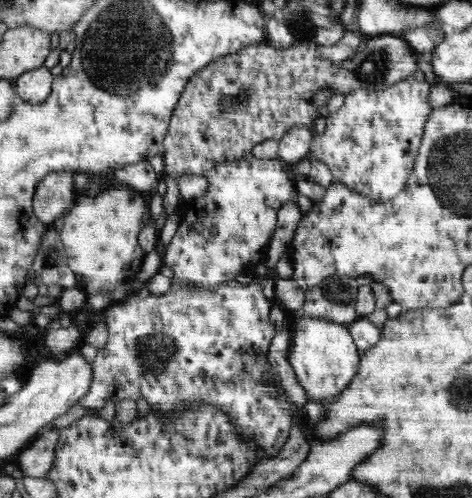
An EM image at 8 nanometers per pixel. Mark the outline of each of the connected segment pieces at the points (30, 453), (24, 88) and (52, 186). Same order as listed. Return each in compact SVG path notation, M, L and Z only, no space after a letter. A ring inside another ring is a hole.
M52 429L35 438L19 455L17 466L25 477L46 477L52 468L53 453L59 440L59 429Z
M44 66L18 76L14 85L19 101L36 105L44 103L50 96L53 78L50 69Z
M50 172L35 188L33 214L45 225L53 224L74 204L73 174L70 172Z

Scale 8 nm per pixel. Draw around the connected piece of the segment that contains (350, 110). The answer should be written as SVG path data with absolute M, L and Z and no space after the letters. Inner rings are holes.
M414 77L381 90L356 89L348 92L344 104L325 118L326 131L315 136L309 154L330 168L335 182L344 184L374 202L387 203L403 190L408 176L415 168L416 155L424 140L424 124L432 114L428 106L428 92L430 86L424 82L416 82Z

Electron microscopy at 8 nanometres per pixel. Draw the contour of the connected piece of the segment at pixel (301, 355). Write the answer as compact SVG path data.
M323 317L300 318L294 324L294 344L288 352L288 361L296 372L308 401L330 404L352 382L359 367L360 353L347 325L336 324Z

